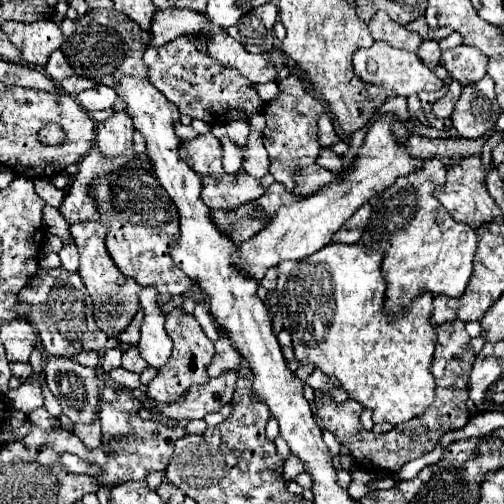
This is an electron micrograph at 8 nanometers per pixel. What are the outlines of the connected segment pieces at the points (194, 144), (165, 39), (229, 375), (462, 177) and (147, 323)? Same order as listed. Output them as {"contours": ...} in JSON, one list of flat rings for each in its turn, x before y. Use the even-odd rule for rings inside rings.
{"contours":[[[208,132,206,136,198,136,190,142,182,142,182,156,200,176,212,176,220,180,220,176,224,174,222,144,212,132]],[[168,8,156,12,152,18,152,32,150,32,150,46,162,46,178,36,194,36,196,30,206,28,210,22,206,14]],[[222,372,218,378,212,378,202,386,192,386,188,398,176,404,152,404,170,418,204,418,206,414,218,412,222,406,230,404,236,378,236,372]],[[474,154,474,156,466,156,462,162,452,162,446,164,446,182,444,186,440,186,436,190,436,198,440,200,440,204,450,212,450,216,456,222,464,222,470,224,474,230,482,224,486,224,488,220,492,220,496,216,494,212,494,200,490,198,488,190,486,190,486,176,490,172,494,164,482,164,482,156]],[[146,286,140,290,140,306,144,310,144,322,138,350,150,366,162,368,172,354,172,340,164,330,164,314,156,298,158,298,156,288]]]}

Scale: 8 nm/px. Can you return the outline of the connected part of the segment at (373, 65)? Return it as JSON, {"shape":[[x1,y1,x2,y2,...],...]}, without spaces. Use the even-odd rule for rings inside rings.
{"shape":[[374,42,372,48,360,48,354,56,354,72,362,82,384,88,388,96,412,96,422,90,438,92,444,86,442,80,430,68,426,68,414,52,404,52,384,42]]}

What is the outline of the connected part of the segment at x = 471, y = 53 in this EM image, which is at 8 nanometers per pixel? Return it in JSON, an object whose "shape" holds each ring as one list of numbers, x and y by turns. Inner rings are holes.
{"shape":[[462,44,462,46,454,48,454,50,442,52,442,56,444,56,442,66,462,86,480,80,480,52,476,48,470,48,470,46]]}

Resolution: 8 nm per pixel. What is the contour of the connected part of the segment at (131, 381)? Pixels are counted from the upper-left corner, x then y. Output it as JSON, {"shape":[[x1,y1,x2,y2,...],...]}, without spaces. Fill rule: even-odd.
{"shape":[[124,368,112,370,112,372,110,372,110,378,112,378,116,384,120,384,120,386,124,386,124,388,128,388,128,390,138,390,140,384,142,384,138,374,128,372,128,370,124,370]]}

